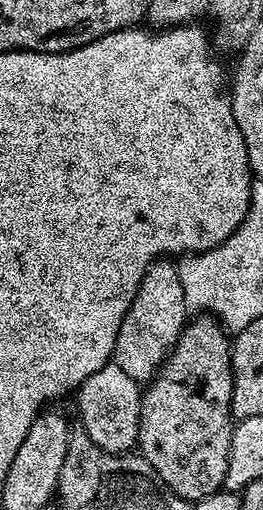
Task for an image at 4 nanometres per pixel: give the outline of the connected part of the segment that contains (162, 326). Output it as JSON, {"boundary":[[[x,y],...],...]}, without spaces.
{"boundary":[[[160,259],[148,267],[141,279],[141,287],[137,287],[137,295],[129,311],[125,311],[125,319],[121,319],[121,327],[117,331],[113,362],[138,383],[150,382],[159,372],[189,320],[178,268],[169,262]]]}

